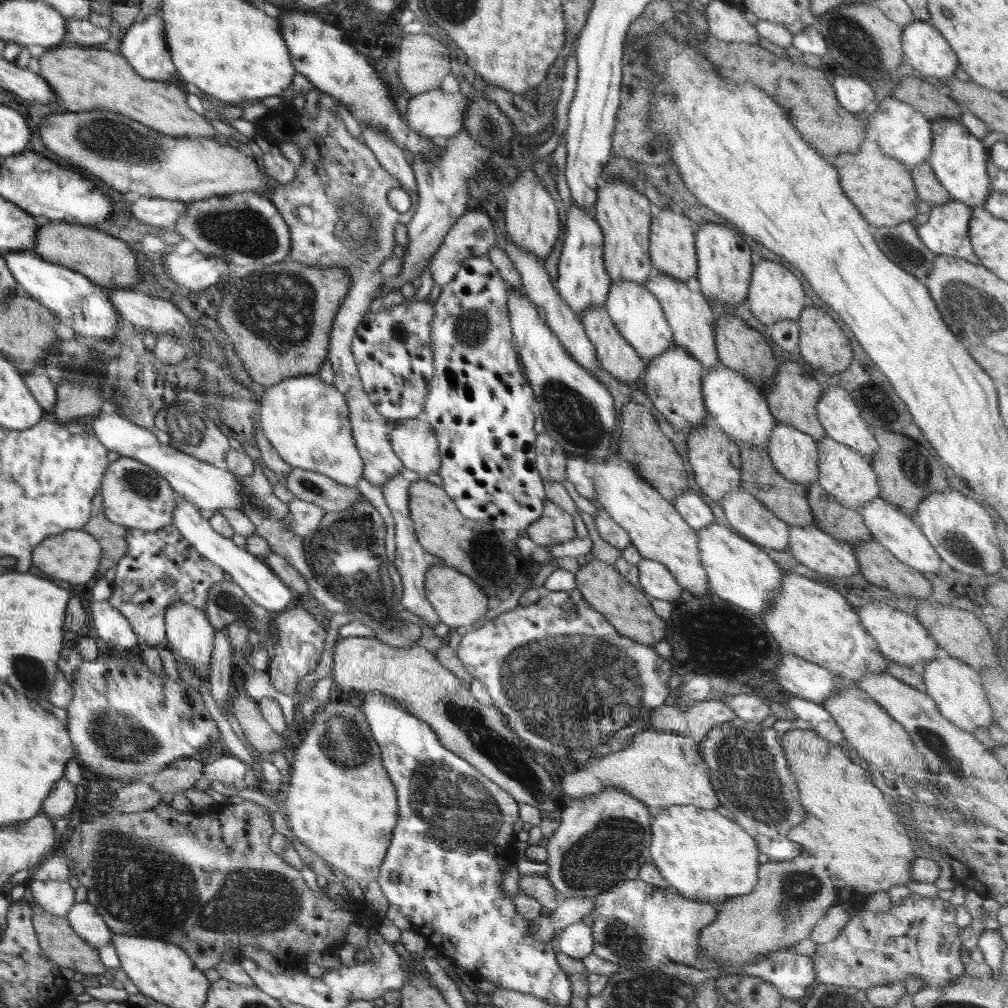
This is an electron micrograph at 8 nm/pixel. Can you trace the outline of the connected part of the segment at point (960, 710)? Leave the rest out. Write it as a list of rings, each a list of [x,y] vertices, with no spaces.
[[[943,651],[926,663],[923,670],[926,694],[930,696],[938,710],[952,724],[972,734],[985,732],[993,723],[993,710],[986,702],[986,691],[979,672],[969,664],[948,656]]]

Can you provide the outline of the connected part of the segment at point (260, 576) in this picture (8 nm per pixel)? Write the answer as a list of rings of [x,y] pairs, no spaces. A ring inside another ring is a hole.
[[[181,499],[173,512],[172,525],[188,541],[188,544],[195,548],[200,556],[210,560],[219,568],[224,570],[226,576],[237,586],[240,586],[244,593],[258,606],[267,608],[274,614],[288,610],[286,608],[292,599],[292,590],[280,581],[279,577],[267,567],[263,559],[249,554],[245,547],[237,546],[232,539],[218,534],[208,522],[200,515],[200,508],[196,505]]]

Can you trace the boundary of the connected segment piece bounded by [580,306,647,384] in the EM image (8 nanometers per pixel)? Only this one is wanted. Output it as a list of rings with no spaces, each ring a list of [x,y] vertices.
[[[589,306],[581,316],[585,333],[594,345],[599,366],[626,384],[636,383],[647,365],[628,344],[602,306]]]

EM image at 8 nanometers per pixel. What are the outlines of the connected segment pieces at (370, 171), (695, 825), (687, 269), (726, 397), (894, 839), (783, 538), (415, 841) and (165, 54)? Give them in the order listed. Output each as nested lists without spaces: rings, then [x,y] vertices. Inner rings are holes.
[[[316,104],[316,118],[314,118],[310,117],[310,114],[306,114],[305,109],[306,106],[303,107],[302,111],[297,111],[292,107],[282,107],[279,110],[274,110],[269,118],[256,124],[262,125],[264,130],[264,134],[257,136],[268,138],[272,144],[277,146],[293,142],[298,146],[302,155],[302,163],[296,167],[295,179],[283,185],[273,186],[265,195],[272,201],[278,214],[284,220],[288,232],[290,232],[291,251],[287,260],[299,262],[309,267],[340,269],[351,278],[348,295],[342,300],[342,304],[333,320],[333,327],[329,334],[327,360],[330,360],[334,371],[334,388],[344,395],[349,408],[352,434],[363,460],[363,478],[374,486],[382,487],[405,466],[394,454],[389,439],[389,432],[393,427],[393,423],[377,411],[374,403],[363,391],[361,378],[358,377],[356,361],[351,351],[351,342],[354,340],[355,330],[360,324],[360,319],[370,308],[376,308],[370,304],[376,300],[379,288],[387,283],[386,278],[378,272],[378,268],[384,260],[394,254],[393,247],[396,242],[394,240],[394,228],[396,228],[396,224],[407,226],[410,223],[419,206],[419,193],[414,192],[411,188],[406,188],[396,177],[382,168],[381,163],[368,149],[368,146],[348,133],[344,122],[336,116],[336,113],[329,112],[322,108],[320,104]],[[298,206],[312,208],[315,221],[311,224],[299,222],[299,219],[294,215],[294,210]]]
[[[687,805],[661,808],[651,823],[649,855],[662,878],[690,900],[718,903],[725,898],[752,892],[758,880],[756,842],[736,822],[716,809]]]
[[[672,208],[655,211],[650,225],[649,257],[652,267],[672,278],[686,282],[697,275],[697,250],[695,247],[695,234],[692,221]]]
[[[719,363],[703,376],[702,390],[707,413],[734,443],[768,451],[769,436],[775,427],[775,418],[762,389],[752,384],[746,376]]]
[[[794,728],[789,730],[781,737],[781,743],[789,764],[790,772],[793,774],[793,777],[797,782],[800,802],[805,810],[805,819],[798,824],[796,828],[790,830],[788,834],[789,840],[800,844],[800,847],[804,852],[812,854],[812,856],[815,856],[820,860],[826,860],[828,868],[830,868],[834,874],[838,874],[838,880],[842,880],[844,884],[852,886],[854,892],[858,892],[860,896],[864,894],[864,898],[866,898],[866,896],[871,896],[871,894],[874,894],[875,892],[880,892],[881,890],[889,891],[892,886],[900,886],[902,884],[908,886],[909,884],[913,884],[914,880],[911,875],[911,864],[914,859],[917,858],[916,854],[914,854],[913,840],[908,836],[905,824],[901,821],[901,818],[892,812],[892,805],[884,799],[882,791],[880,791],[870,779],[868,772],[859,765],[856,765],[850,757],[846,756],[846,754],[842,752],[841,745],[828,742],[812,729]]]
[[[743,489],[729,492],[719,502],[733,529],[756,545],[789,551],[789,525]]]
[[[370,691],[366,693],[365,702],[363,704],[364,716],[366,717],[371,735],[380,747],[381,761],[386,769],[397,794],[398,805],[398,820],[393,828],[392,842],[387,848],[385,859],[380,865],[380,870],[377,875],[377,882],[386,896],[389,904],[396,906],[406,918],[410,921],[412,929],[416,930],[420,936],[423,936],[428,944],[428,947],[434,948],[438,954],[445,958],[445,965],[450,964],[464,967],[468,972],[475,977],[475,981],[482,985],[497,986],[498,988],[518,991],[524,994],[534,995],[542,1000],[553,1004],[557,1007],[567,1007],[567,1004],[572,998],[572,985],[566,974],[556,960],[556,953],[552,943],[536,940],[531,930],[532,920],[526,919],[524,916],[516,912],[512,896],[505,895],[500,889],[502,874],[507,866],[514,866],[520,854],[514,852],[514,842],[516,842],[516,832],[514,832],[514,822],[519,819],[518,802],[517,800],[503,788],[500,788],[492,780],[488,780],[481,772],[472,766],[466,759],[460,758],[457,754],[450,752],[442,746],[438,735],[432,730],[429,724],[423,720],[416,718],[406,709],[402,709],[390,697],[378,692]],[[392,872],[399,874],[400,881],[392,882],[390,876]]]
[[[148,15],[137,20],[122,37],[120,54],[127,57],[128,64],[146,80],[167,81],[177,73],[167,48],[164,30],[160,15]]]

